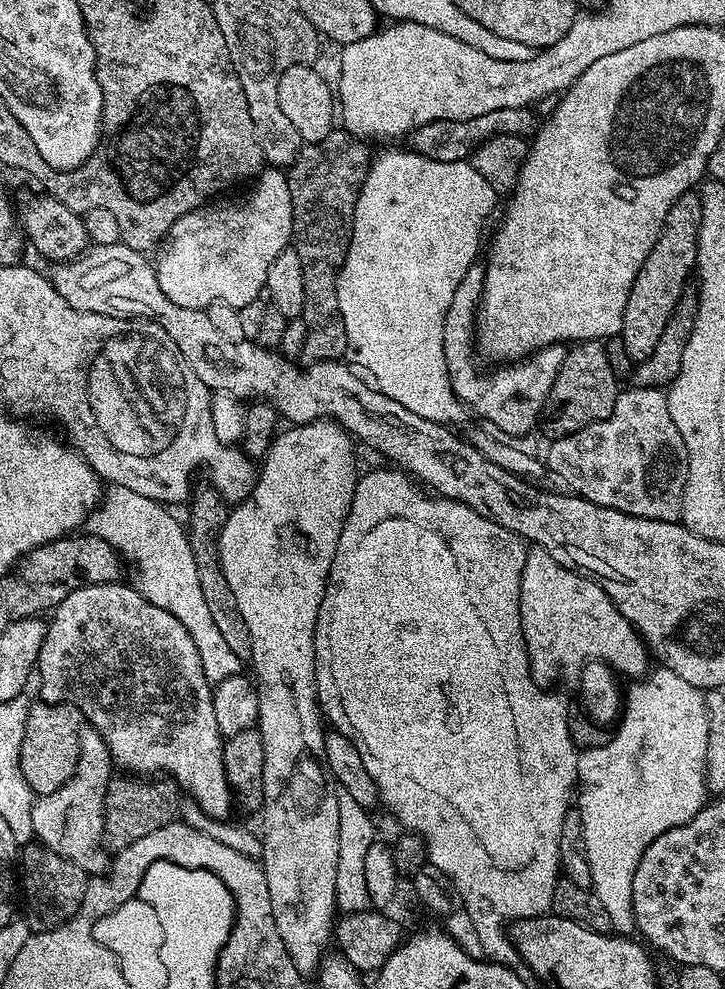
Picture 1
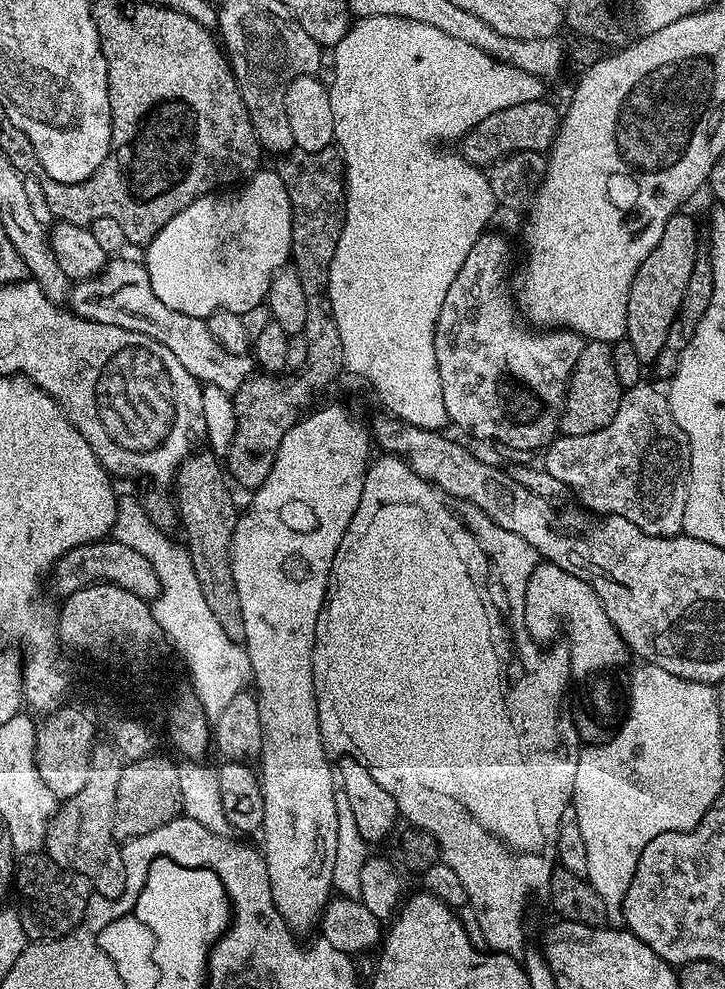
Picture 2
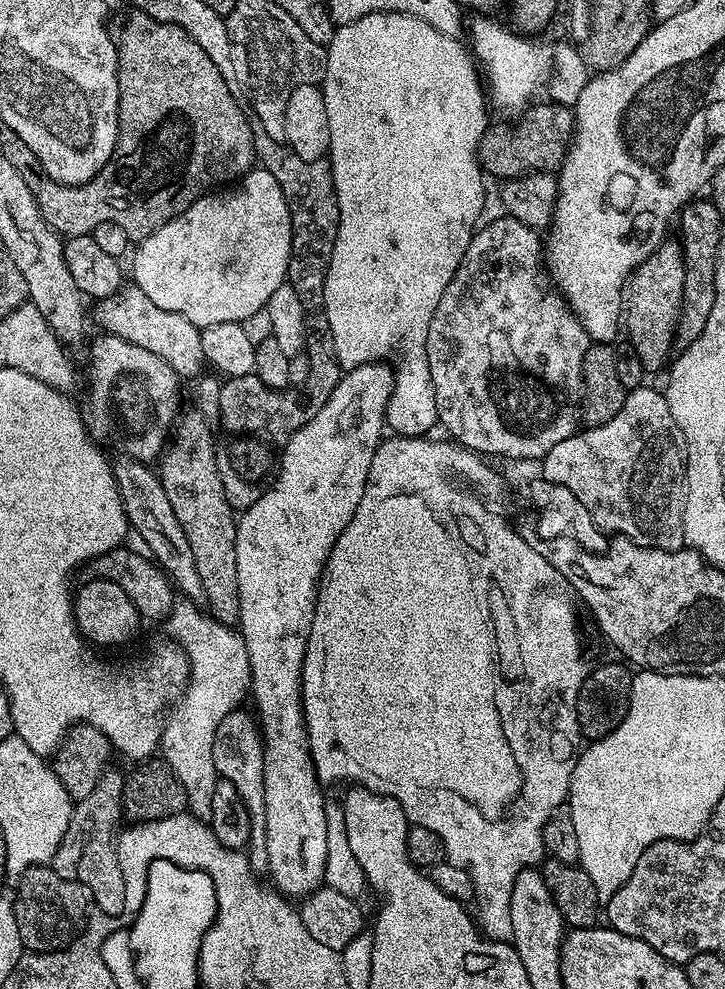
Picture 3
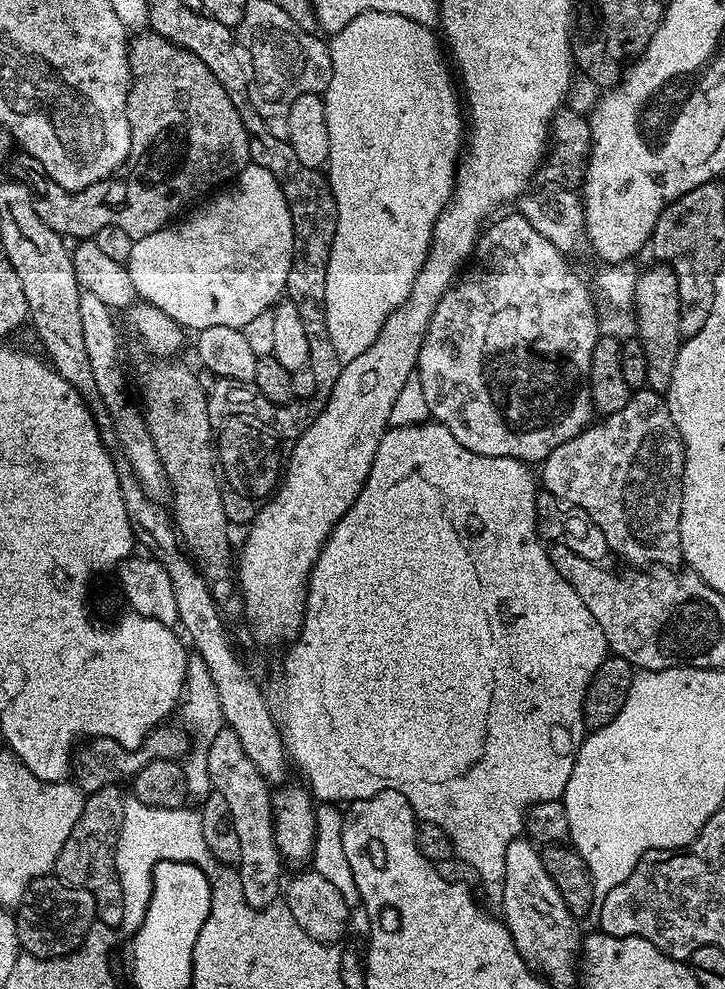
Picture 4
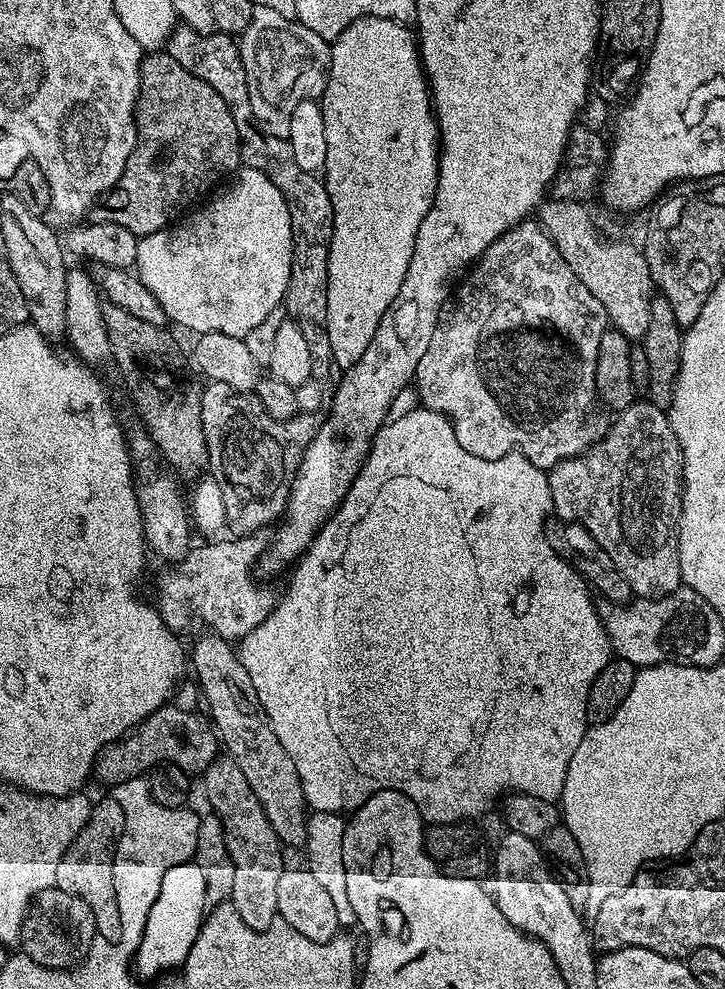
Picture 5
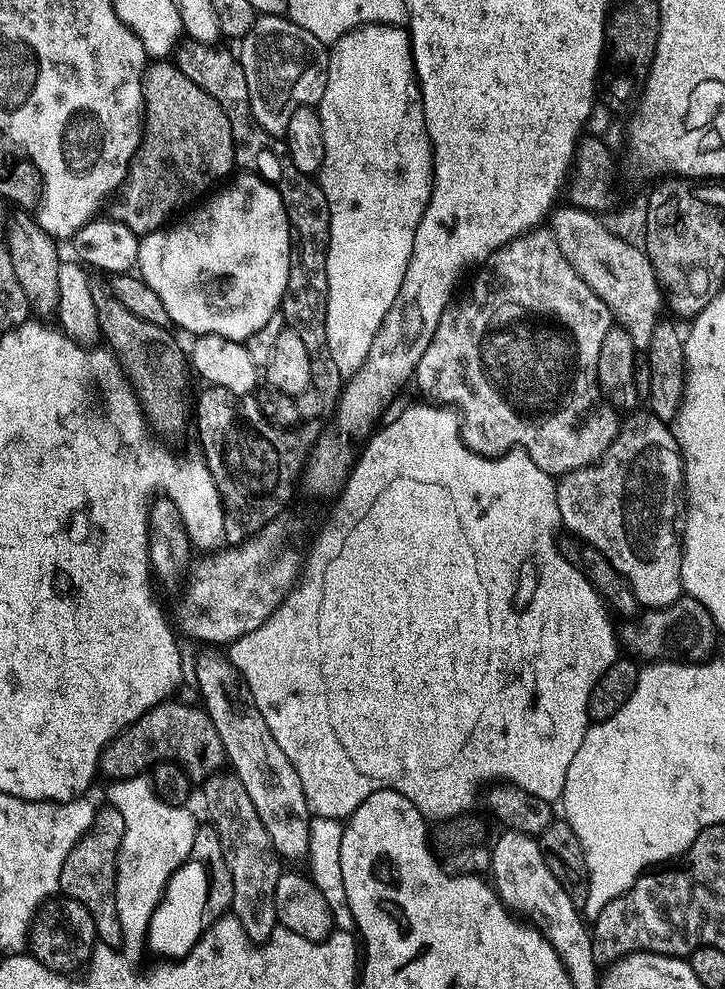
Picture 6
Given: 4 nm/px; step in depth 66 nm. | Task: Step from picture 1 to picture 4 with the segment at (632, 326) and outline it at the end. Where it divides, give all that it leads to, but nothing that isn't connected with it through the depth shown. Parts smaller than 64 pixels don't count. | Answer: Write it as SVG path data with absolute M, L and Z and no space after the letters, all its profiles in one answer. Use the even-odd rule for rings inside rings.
M659 262L651 265L636 277L632 308L636 312L636 332L640 335L640 348L644 351L644 376L648 379L647 387L653 392L667 393L668 383L674 374L674 362L678 362L678 350L682 343L680 335L680 299L678 298L678 278L671 268Z

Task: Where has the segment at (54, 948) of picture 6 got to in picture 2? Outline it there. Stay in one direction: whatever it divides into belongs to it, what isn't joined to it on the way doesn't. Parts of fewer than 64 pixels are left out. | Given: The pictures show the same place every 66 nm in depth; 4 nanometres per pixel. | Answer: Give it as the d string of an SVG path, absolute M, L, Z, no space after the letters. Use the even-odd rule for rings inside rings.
M43 851L23 857L14 868L14 892L20 895L18 915L29 941L57 940L70 934L83 920L88 901L94 893L92 884L55 864Z

